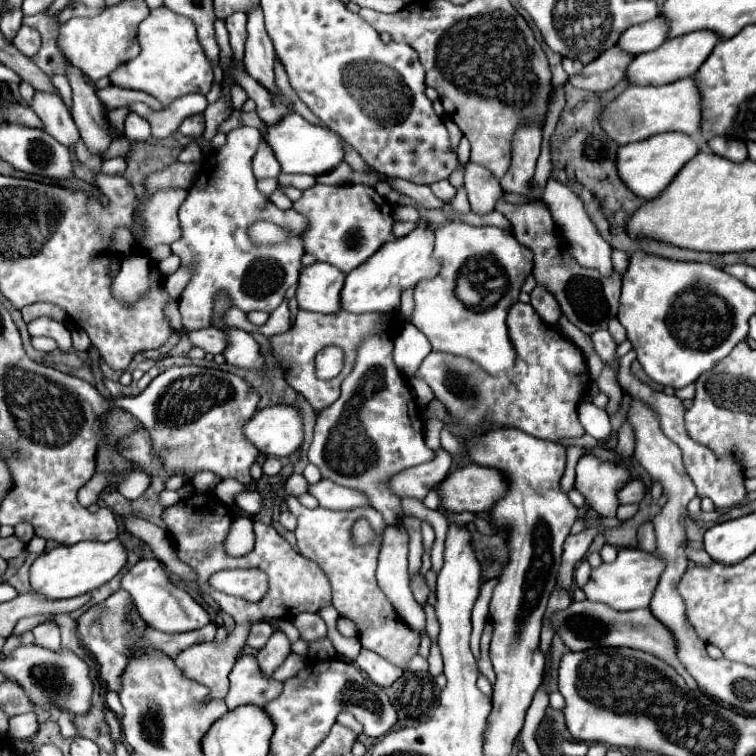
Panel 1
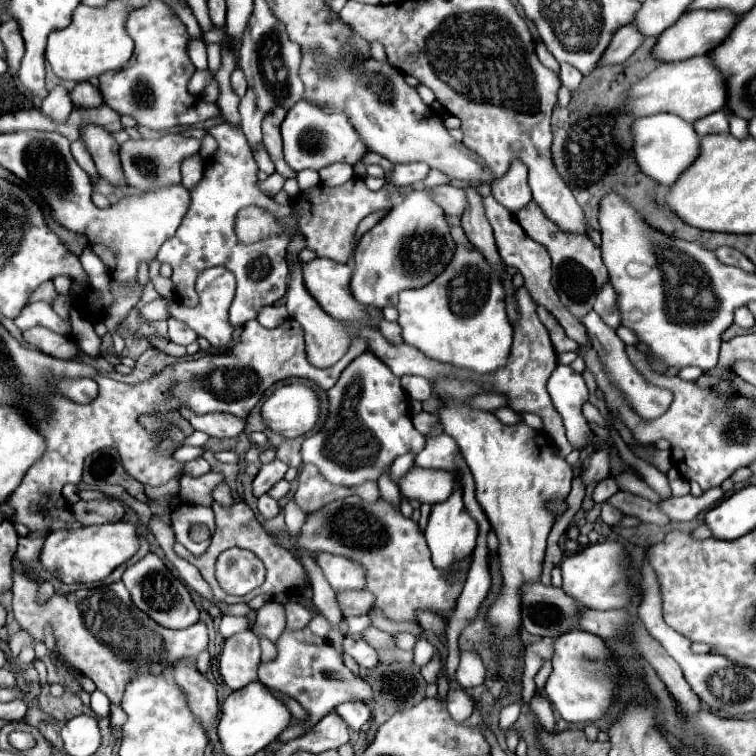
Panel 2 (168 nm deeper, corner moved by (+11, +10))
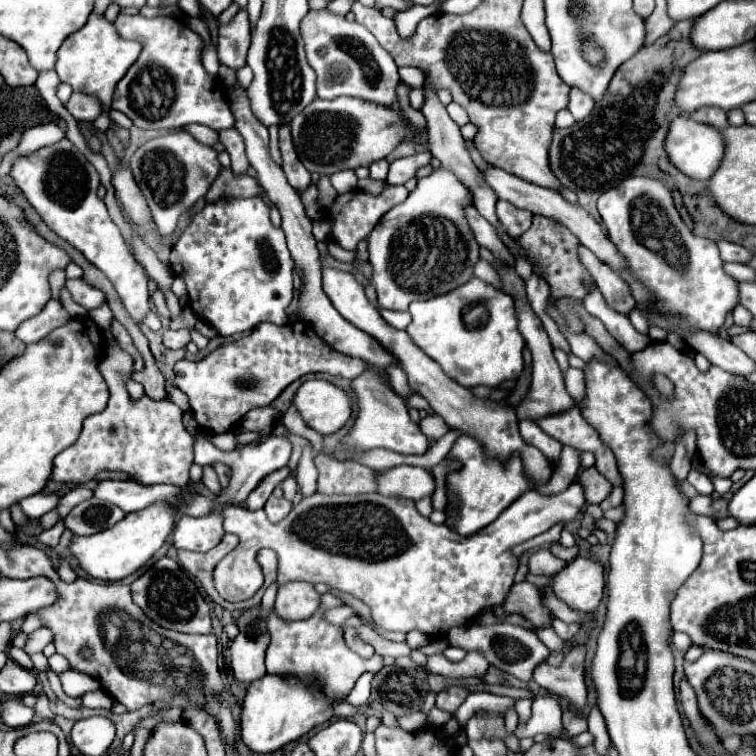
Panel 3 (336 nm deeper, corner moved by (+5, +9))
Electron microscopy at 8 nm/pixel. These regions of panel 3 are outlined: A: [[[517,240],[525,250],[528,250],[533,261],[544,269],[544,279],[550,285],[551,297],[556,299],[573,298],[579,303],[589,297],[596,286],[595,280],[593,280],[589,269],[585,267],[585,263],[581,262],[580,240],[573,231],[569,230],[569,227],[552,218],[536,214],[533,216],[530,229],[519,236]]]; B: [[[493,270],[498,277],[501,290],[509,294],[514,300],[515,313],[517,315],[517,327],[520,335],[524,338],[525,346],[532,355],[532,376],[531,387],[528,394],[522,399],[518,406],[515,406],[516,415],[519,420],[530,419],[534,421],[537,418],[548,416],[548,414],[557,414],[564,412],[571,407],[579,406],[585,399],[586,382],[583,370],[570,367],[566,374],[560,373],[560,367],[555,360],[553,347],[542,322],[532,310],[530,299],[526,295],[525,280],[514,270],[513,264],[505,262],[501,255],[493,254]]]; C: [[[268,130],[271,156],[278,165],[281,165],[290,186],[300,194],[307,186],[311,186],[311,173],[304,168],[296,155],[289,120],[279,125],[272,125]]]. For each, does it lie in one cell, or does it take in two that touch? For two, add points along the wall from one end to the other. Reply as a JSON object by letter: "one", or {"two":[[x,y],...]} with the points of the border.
{"A":"one","B":{"two":[[564,375],[563,384],[565,390],[575,404]]},"C":{"two":[[279,125],[278,148],[281,164]]}}

